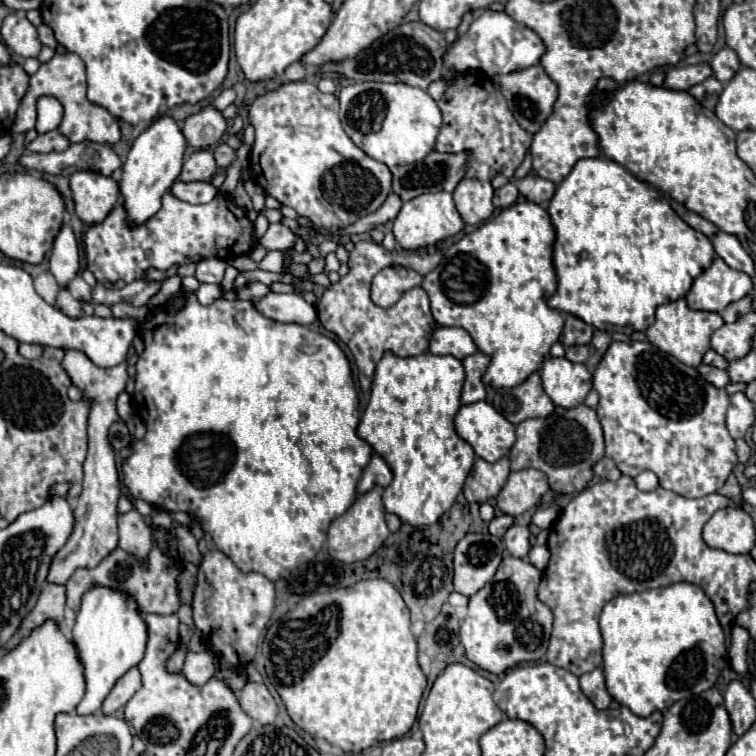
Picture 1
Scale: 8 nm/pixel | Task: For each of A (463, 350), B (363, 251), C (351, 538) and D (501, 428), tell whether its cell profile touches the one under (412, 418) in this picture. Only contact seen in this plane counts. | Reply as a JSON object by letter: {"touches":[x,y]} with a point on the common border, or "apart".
{"A":{"touches":[445,354]},"B":{"touches":[396,355]},"C":{"touches":[381,501]},"D":{"touches":[461,436]}}

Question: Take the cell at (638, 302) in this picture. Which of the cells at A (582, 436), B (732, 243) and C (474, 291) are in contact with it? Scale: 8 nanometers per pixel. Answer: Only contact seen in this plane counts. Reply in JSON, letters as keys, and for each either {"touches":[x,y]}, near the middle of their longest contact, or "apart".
{"A":"apart","B":{"touches":[713,246]},"C":{"touches":[553,264]}}

